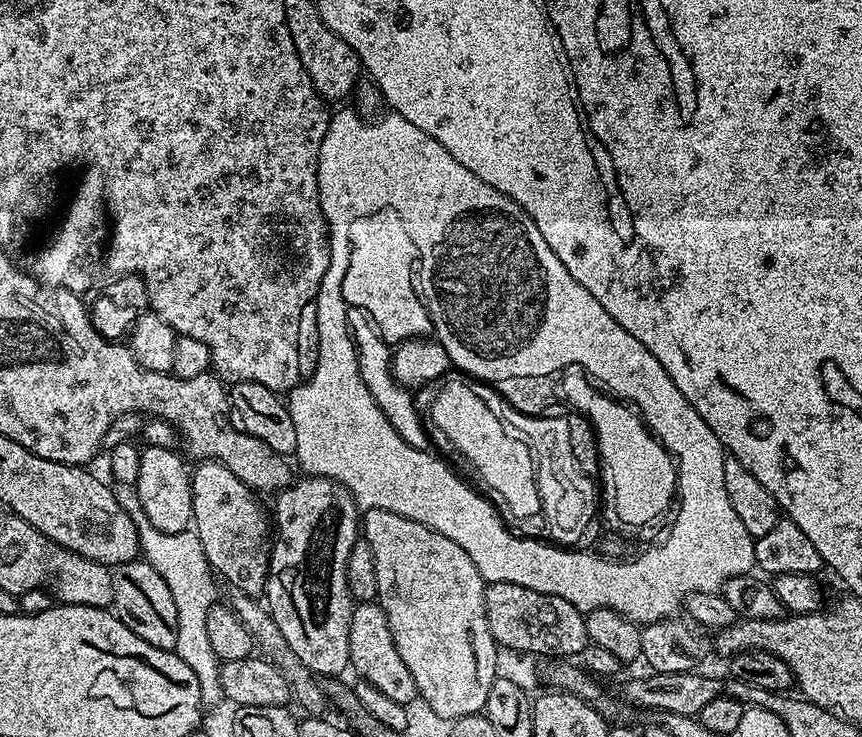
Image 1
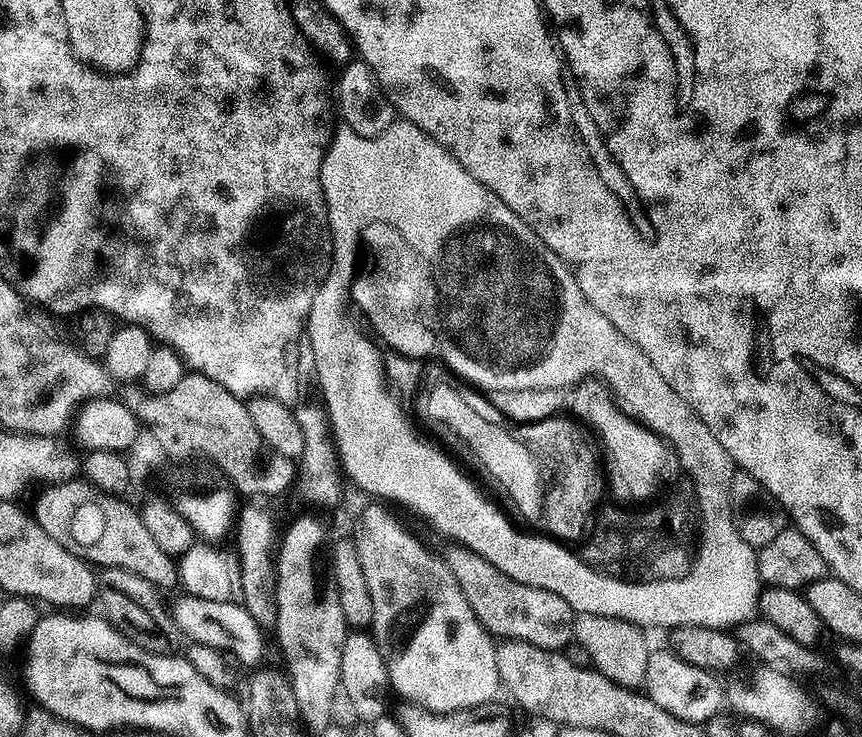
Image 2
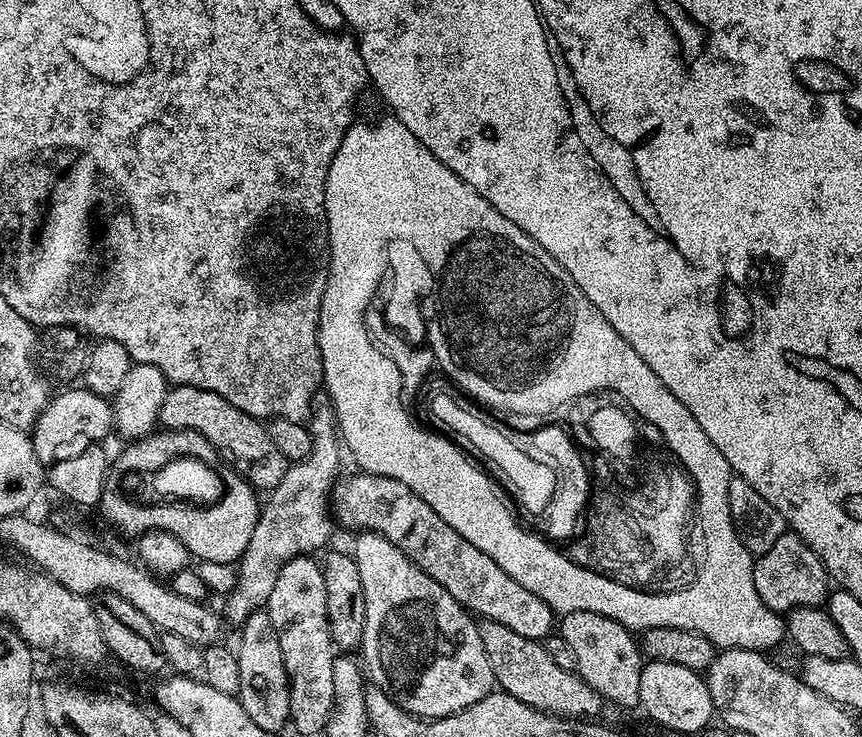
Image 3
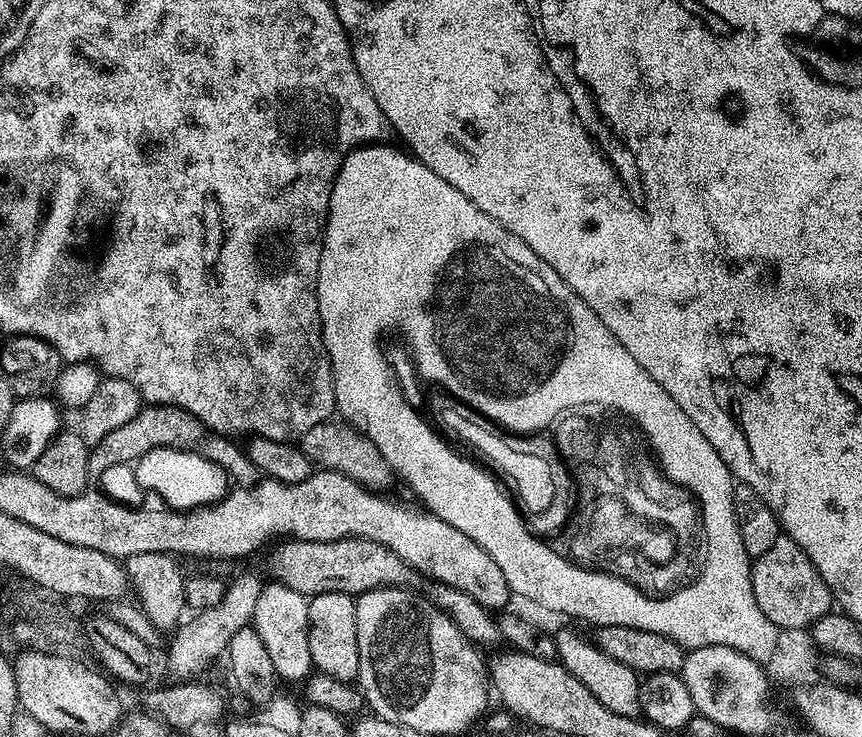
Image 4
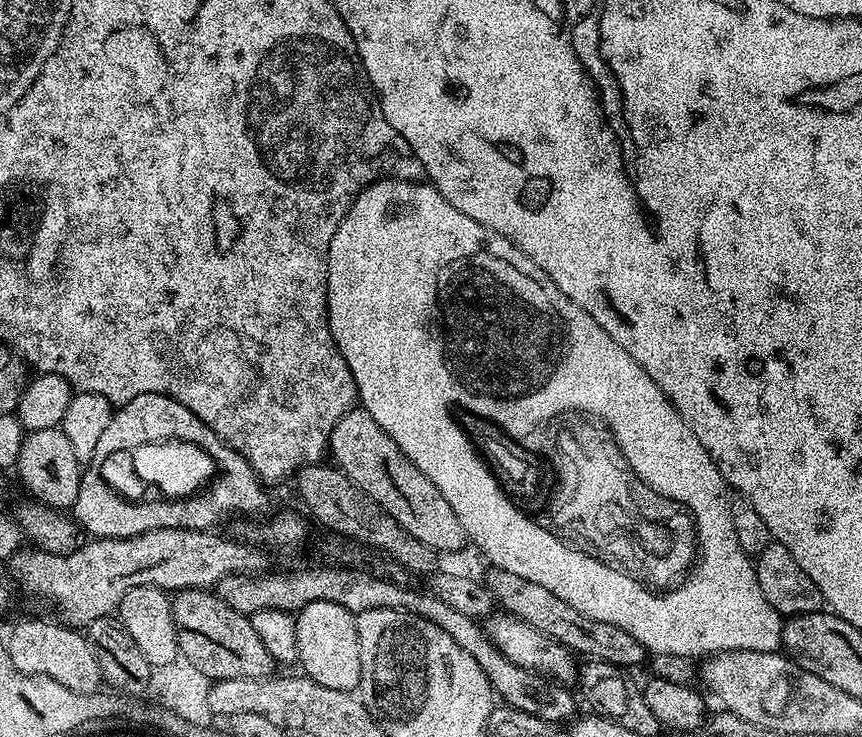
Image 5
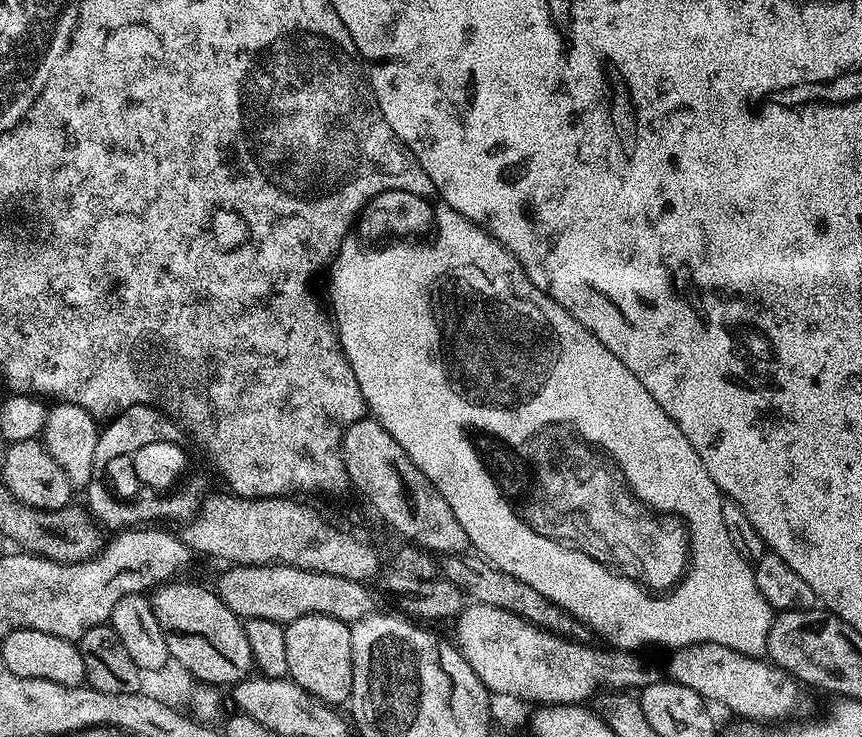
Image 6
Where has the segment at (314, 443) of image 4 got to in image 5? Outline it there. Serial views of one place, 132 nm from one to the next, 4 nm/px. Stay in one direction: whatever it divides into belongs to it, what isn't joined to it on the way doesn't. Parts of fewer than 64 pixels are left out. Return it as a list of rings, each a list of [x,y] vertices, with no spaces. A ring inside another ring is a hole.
[[[363,406],[353,408],[337,422],[328,446],[335,467],[348,475],[348,481],[418,541],[438,554],[456,552],[467,543],[462,524],[446,498],[409,462]]]

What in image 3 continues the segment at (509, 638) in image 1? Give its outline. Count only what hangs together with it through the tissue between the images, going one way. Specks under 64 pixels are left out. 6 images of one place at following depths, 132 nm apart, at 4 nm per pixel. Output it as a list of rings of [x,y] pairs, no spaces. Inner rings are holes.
[[[355,474],[337,479],[330,493],[334,505],[334,520],[344,528],[356,528],[360,532],[377,532],[392,542],[406,554],[438,586],[446,586],[450,598],[454,598],[462,607],[467,608],[473,617],[502,622],[514,634],[541,642],[547,641],[554,632],[554,613],[552,607],[538,594],[526,590],[522,582],[514,582],[490,554],[478,550],[474,542],[466,542],[450,522],[442,522],[438,514],[410,486],[402,481],[385,476]]]

